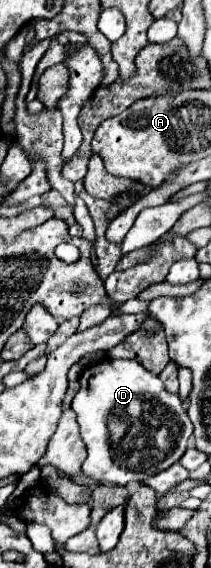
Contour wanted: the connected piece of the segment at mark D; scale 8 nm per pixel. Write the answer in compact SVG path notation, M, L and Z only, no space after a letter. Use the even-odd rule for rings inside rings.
M106 359L83 369L72 411L78 415L80 433L88 449L82 471L110 485L144 481L168 469L182 457L192 435L180 397L166 393L162 381L142 369L138 361ZM122 419L126 423L142 421L144 429L122 429Z

